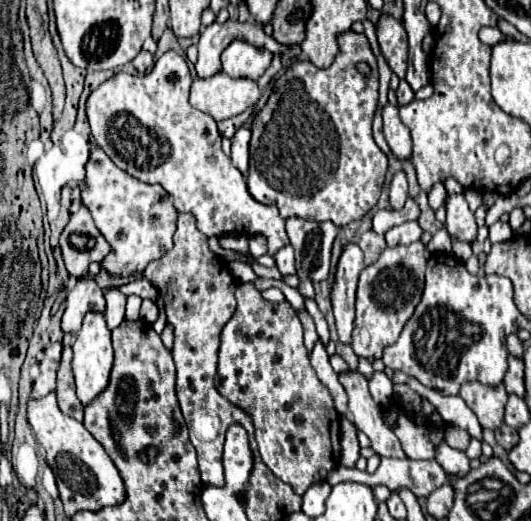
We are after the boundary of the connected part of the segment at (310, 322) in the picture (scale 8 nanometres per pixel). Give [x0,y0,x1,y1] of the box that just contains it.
[298,311,318,353]

